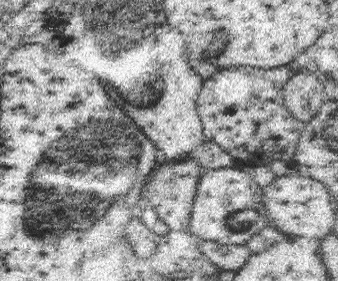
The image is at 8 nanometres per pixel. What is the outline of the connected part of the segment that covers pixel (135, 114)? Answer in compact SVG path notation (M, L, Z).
M189 89L183 93L165 93L161 101L157 101L153 107L137 109L133 105L125 105L127 115L143 129L143 133L153 141L155 147L160 149L162 157L165 155L165 163L187 158L196 146L204 141L204 125L200 115L197 115L197 95L199 89Z

